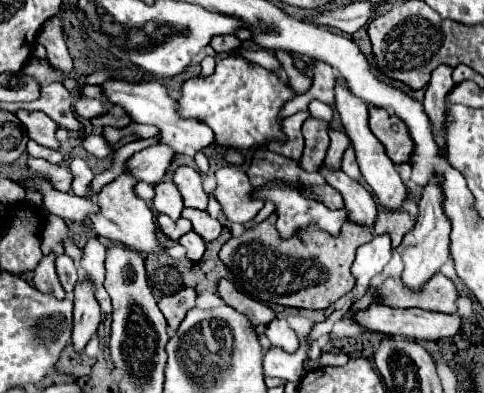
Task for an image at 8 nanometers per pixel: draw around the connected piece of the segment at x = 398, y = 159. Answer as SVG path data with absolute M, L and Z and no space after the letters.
M370 109L370 129L382 141L388 157L396 165L410 163L414 143L410 143L410 133L406 131L406 123L402 123L402 119L384 109Z

